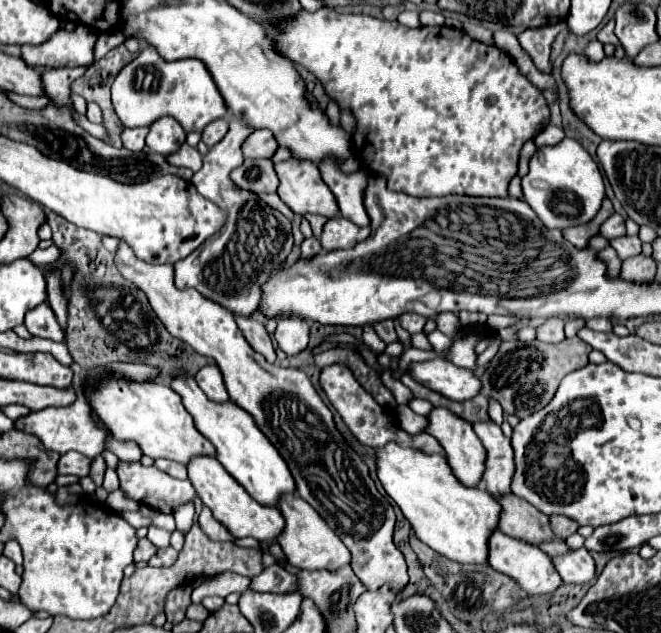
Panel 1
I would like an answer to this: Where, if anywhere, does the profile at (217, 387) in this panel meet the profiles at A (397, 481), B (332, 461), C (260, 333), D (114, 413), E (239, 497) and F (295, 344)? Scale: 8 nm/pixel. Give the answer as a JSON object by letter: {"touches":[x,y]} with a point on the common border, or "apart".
{"A":"apart","B":{"touches":[224,380]},"C":"apart","D":"apart","E":"apart","F":"apart"}

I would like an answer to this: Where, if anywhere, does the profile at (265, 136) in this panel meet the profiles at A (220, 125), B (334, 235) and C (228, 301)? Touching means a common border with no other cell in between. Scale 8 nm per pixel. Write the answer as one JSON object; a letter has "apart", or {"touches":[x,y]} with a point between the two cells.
{"A":"apart","B":"apart","C":{"touches":[242,143]}}

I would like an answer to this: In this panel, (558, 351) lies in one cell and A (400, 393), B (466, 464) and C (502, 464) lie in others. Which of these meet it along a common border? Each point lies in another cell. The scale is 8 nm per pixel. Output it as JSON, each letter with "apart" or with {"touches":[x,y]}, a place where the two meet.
{"A":{"touches":[409,388]},"B":{"touches":[454,414]},"C":{"touches":[480,421]}}

